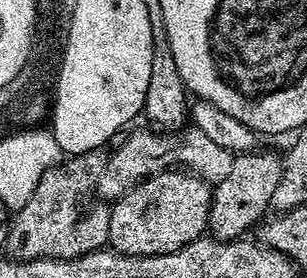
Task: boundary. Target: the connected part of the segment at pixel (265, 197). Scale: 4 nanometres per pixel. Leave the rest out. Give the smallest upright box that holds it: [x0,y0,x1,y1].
[209,149,283,241]

